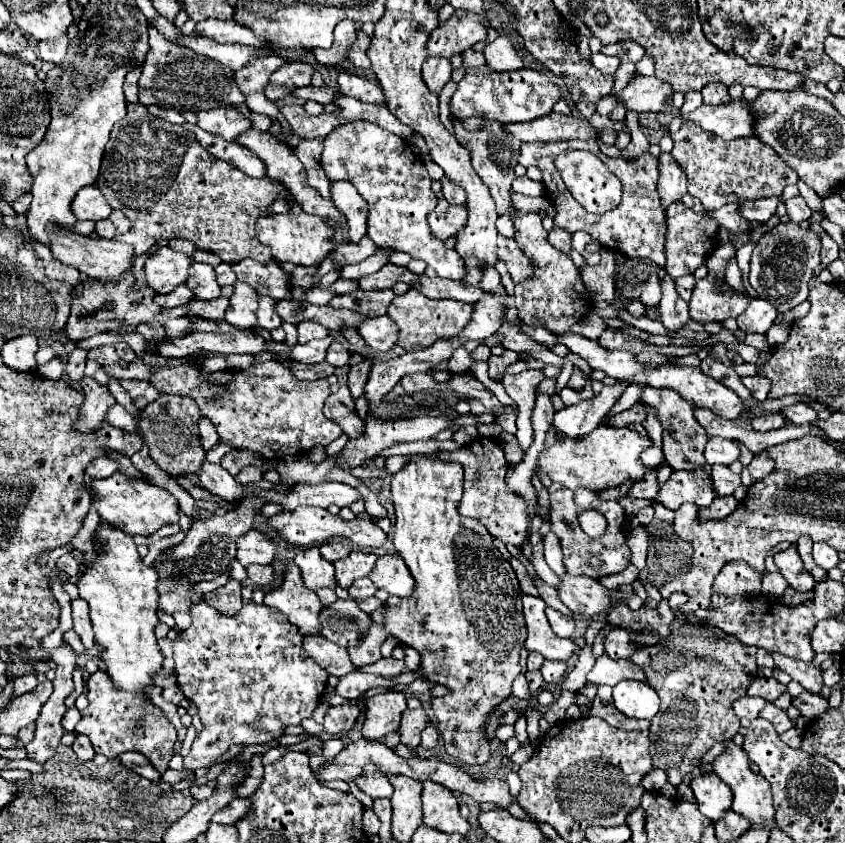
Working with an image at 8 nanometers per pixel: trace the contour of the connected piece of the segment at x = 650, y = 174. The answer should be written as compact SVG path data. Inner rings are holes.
M552 141L552 143L522 143L520 153L518 153L518 163L522 167L536 165L542 175L544 175L544 187L546 195L556 207L556 217L554 223L558 227L568 229L570 233L576 231L586 231L590 233L596 241L600 241L604 247L622 253L626 257L638 257L638 259L650 259L658 267L666 265L666 255L664 255L664 235L666 235L666 213L662 211L660 197L656 193L656 181L658 181L658 159L652 157L650 153L640 155L638 159L612 159L606 157L598 149L598 141ZM566 149L586 149L602 159L602 163L616 173L616 177L622 183L622 201L618 207L612 211L606 211L604 215L590 215L570 193L564 189L564 183L560 181L556 169L554 169L554 157Z

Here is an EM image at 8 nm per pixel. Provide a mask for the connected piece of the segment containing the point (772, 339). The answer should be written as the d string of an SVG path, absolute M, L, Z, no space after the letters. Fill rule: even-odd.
M776 323L776 325L766 333L768 345L770 345L770 347L782 345L782 343L788 339L788 333L790 333L790 325L788 325L788 323Z

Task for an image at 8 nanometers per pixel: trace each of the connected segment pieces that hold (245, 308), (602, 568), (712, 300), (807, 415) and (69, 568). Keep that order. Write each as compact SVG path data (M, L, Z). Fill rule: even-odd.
M236 281L234 295L230 297L230 307L226 309L226 323L238 329L256 329L256 309L258 309L258 293L252 291L242 281Z
M560 489L556 493L550 493L550 505L552 505L552 531L560 539L562 553L564 553L564 567L572 575L588 575L592 579L600 579L604 575L620 573L630 563L630 549L626 545L626 533L622 529L624 525L624 509L618 501L600 501L596 493L590 489ZM586 509L600 511L606 521L608 529L600 539L590 539L578 525L578 513Z
M730 242L719 244L712 257L708 257L708 275L694 285L692 299L688 303L692 321L698 323L710 323L710 321L726 321L730 317L738 317L744 313L746 303L750 301L750 295L736 293L732 287L728 287L728 295L720 293L720 285L726 285L724 281L724 269L728 261L735 258L736 250Z
M796 403L796 405L792 405L792 407L784 407L784 409L780 409L780 413L782 413L792 425L804 425L804 423L812 423L814 419L818 419L818 413L816 413L812 407L804 405L804 403Z
M72 553L62 555L62 557L56 561L56 565L58 565L58 569L62 569L62 571L64 571L66 575L70 575L70 577L80 575L80 563L72 557Z

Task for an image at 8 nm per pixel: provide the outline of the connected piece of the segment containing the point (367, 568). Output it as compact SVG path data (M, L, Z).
M354 549L348 557L334 561L336 567L336 581L340 587L348 587L356 577L360 575L368 575L376 563L378 555L376 553L364 553Z

